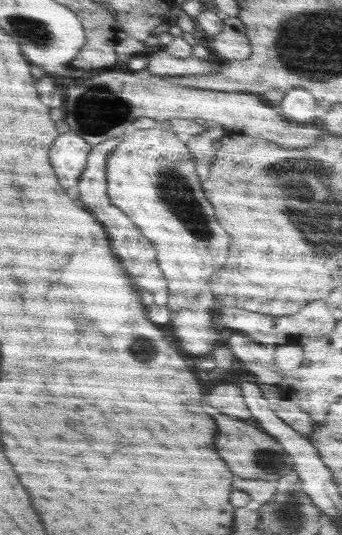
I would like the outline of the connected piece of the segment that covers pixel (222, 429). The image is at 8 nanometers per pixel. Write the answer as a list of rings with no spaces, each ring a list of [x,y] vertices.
[[[215,414],[213,420],[217,424],[217,436],[215,436],[217,454],[227,462],[233,474],[246,479],[278,481],[292,471],[291,457],[283,450],[281,444],[259,426],[251,426],[249,422],[235,420],[225,414]]]

